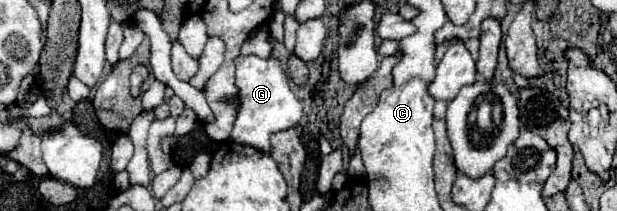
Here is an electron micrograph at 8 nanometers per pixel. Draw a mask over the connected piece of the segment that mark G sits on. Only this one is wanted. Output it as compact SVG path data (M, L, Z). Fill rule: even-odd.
M253 54L237 56L235 66L237 66L235 86L239 90L239 112L233 122L231 140L237 144L253 146L261 152L269 152L271 134L297 126L297 122L303 116L303 106L291 92L291 88L287 84L287 72L281 68L277 58L269 56L263 60Z

